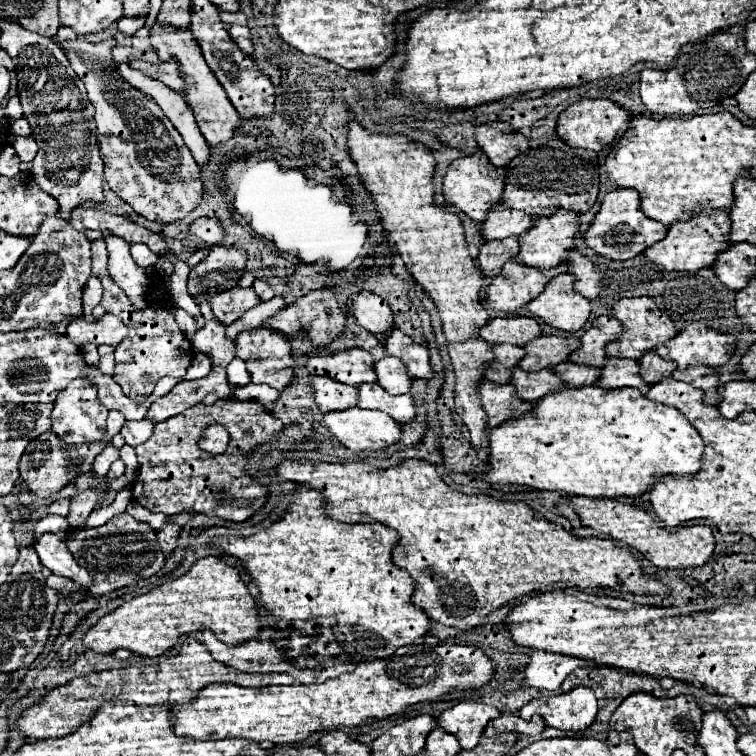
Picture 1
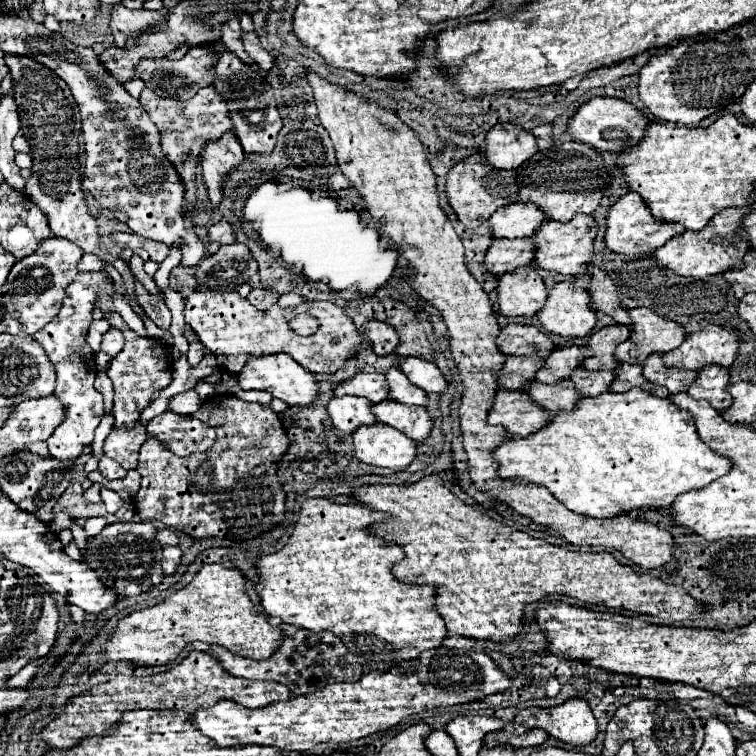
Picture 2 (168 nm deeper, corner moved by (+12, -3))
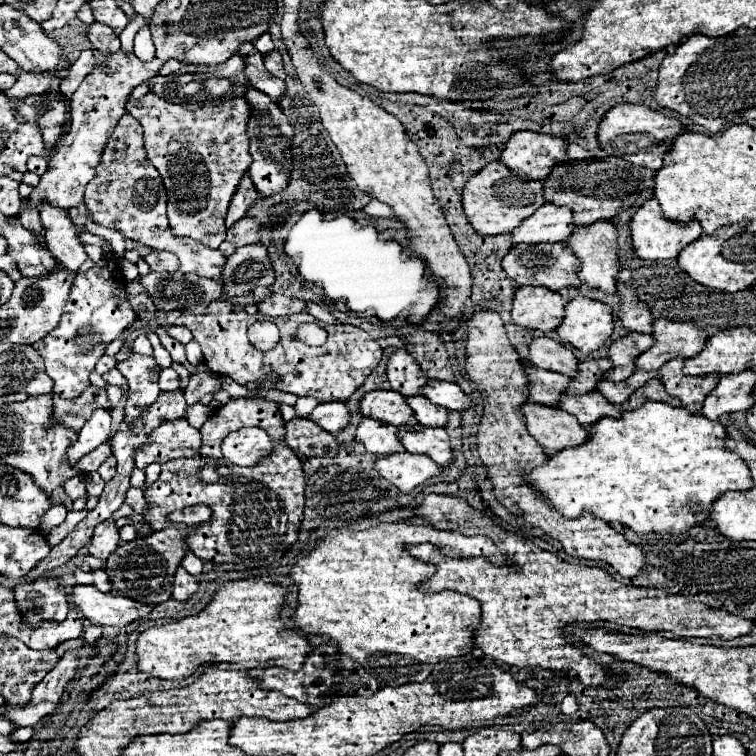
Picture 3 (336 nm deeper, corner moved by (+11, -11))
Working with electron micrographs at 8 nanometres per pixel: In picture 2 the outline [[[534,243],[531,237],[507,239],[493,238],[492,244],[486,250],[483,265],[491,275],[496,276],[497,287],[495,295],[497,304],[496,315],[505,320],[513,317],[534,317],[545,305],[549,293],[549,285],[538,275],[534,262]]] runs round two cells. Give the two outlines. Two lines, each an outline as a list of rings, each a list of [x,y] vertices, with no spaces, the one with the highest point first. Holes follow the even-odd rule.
[[[531,237],[493,238],[484,255],[483,265],[493,276],[508,274],[517,267],[533,264],[534,249]]]
[[[533,264],[517,267],[508,274],[496,276],[496,315],[505,320],[513,317],[534,317],[545,305],[549,285],[538,275]]]

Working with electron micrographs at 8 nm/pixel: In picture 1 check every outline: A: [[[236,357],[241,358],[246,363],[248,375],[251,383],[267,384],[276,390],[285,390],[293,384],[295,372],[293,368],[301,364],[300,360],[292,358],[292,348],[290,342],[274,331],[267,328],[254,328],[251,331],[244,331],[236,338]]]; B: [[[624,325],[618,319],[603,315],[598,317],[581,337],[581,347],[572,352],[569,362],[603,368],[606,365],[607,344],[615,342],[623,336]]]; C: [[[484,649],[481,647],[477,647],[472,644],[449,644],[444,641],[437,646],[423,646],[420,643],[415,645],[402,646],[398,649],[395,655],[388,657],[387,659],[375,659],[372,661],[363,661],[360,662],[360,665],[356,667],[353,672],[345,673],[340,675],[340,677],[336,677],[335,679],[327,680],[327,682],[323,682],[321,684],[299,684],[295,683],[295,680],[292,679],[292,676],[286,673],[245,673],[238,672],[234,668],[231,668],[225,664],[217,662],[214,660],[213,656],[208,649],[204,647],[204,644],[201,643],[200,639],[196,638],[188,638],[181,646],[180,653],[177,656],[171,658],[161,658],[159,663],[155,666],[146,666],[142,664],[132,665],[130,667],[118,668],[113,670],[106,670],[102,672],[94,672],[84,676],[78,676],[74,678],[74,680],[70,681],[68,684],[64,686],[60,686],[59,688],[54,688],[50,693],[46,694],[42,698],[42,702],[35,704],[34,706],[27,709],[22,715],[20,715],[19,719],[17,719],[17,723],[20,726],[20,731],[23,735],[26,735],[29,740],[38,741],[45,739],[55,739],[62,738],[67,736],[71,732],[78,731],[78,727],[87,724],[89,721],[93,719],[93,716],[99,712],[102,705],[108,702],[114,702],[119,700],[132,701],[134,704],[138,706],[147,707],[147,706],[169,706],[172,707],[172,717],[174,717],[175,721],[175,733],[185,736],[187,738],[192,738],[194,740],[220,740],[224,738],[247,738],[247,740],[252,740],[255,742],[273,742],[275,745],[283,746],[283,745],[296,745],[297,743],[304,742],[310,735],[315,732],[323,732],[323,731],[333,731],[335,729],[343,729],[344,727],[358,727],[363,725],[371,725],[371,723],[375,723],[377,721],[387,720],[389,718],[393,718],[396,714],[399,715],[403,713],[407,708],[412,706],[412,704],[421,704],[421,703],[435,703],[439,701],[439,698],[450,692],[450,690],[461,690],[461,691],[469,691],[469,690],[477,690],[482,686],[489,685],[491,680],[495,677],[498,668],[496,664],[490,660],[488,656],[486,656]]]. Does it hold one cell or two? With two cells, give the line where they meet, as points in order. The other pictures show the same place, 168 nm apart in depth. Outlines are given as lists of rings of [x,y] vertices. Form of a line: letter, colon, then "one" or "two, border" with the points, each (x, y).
A: one
B: one
C: two, border (295, 683), (264, 687), (213, 683), (204, 687), (194, 699), (172, 707)

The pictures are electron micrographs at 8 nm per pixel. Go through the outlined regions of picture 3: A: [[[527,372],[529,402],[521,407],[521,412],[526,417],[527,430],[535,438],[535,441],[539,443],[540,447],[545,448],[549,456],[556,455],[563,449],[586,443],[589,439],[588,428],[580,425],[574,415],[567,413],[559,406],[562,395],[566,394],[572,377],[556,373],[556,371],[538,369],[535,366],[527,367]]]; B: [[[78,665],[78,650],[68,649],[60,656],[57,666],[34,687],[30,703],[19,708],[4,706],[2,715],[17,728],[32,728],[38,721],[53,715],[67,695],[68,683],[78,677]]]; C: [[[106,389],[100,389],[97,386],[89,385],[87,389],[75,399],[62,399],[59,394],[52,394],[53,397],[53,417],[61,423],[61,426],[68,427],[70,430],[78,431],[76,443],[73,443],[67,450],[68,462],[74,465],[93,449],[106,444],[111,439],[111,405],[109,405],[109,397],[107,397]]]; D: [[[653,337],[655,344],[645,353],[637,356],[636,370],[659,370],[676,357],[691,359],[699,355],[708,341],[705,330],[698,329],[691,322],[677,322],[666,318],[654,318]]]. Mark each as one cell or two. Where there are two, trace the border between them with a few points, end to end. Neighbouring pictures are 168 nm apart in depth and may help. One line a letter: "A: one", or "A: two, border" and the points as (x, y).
A: two, border (529, 402), (544, 404), (559, 407)
B: one
C: two, border (109, 411), (98, 408), (78, 431)
D: one

